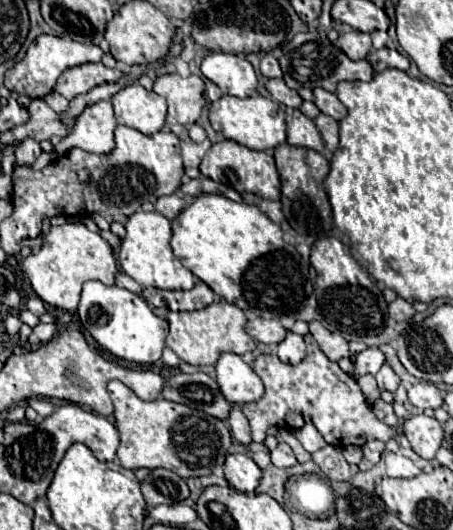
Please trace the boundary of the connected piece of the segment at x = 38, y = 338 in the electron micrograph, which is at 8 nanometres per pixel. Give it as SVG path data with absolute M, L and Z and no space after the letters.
M37 324L29 336L29 342L33 346L41 346L45 342L49 342L53 336L57 334L57 326L55 324Z

